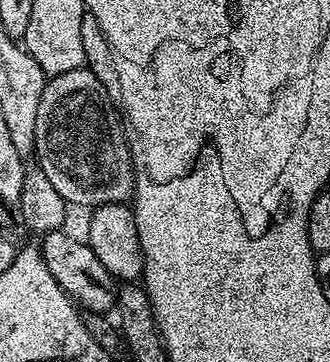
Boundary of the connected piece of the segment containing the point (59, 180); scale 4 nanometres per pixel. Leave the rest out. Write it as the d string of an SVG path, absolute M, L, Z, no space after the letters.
M87 67L50 78L41 91L34 160L41 171L45 171L49 183L53 183L57 195L61 195L61 199L65 199L71 207L118 205L134 194L137 184L133 149L127 146L126 135L119 133L114 141L107 130L103 94L103 83Z

